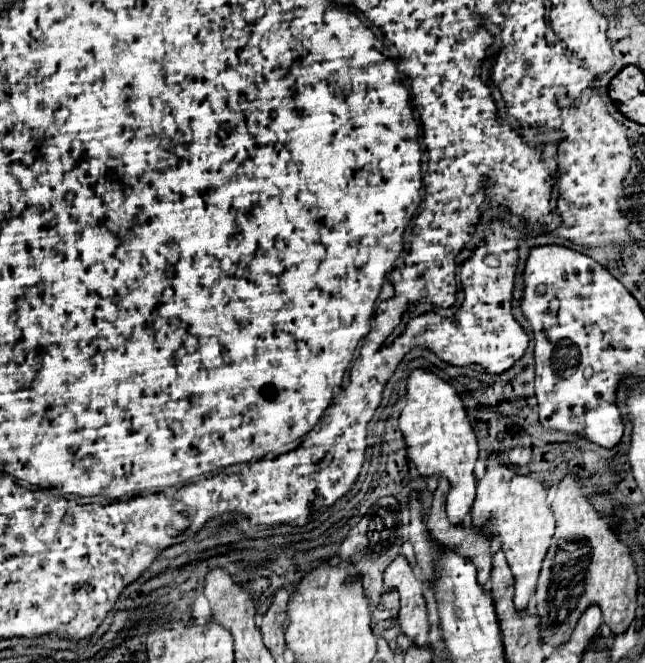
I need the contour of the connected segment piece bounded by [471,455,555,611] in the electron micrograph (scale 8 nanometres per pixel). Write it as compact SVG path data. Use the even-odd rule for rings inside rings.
M491 455L487 461L487 473L477 483L477 499L471 509L471 525L479 531L489 531L499 537L501 549L515 577L515 609L525 611L535 593L541 563L551 545L555 533L555 519L547 503L547 489L533 477L515 475L509 467L499 463L499 455Z

